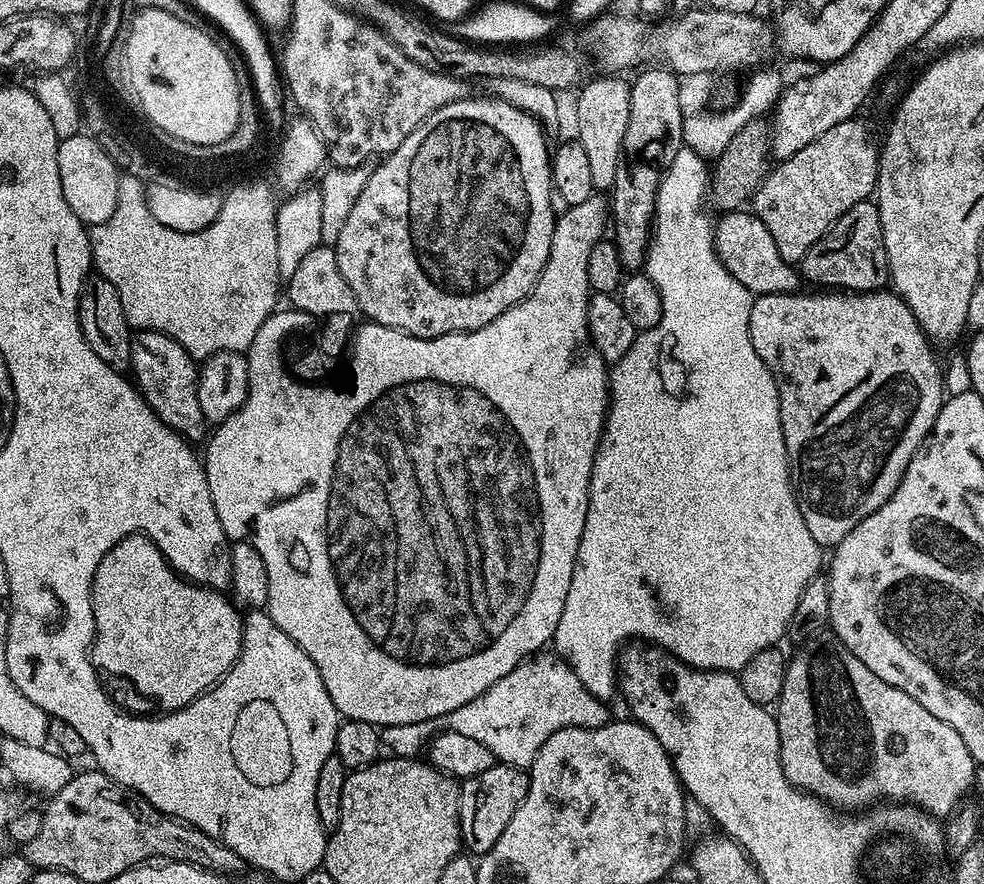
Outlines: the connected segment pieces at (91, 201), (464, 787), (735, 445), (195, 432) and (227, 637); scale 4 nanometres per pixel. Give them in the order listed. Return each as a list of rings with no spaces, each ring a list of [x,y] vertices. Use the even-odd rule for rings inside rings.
[[[77,134],[60,140],[58,146],[58,178],[62,178],[62,195],[74,214],[86,226],[105,224],[114,214],[118,202],[121,173],[117,162],[87,134]]]
[[[499,762],[490,766],[490,770],[463,781],[460,784],[460,839],[463,847],[472,854],[483,854],[492,849],[510,818],[514,818],[514,810],[522,806],[527,793],[528,772]]]
[[[687,147],[681,148],[680,153],[672,160],[672,165],[669,166],[667,172],[664,173],[664,181],[662,181],[660,189],[658,190],[654,235],[652,237],[652,243],[648,246],[648,257],[644,259],[643,271],[652,279],[654,286],[658,286],[658,294],[662,294],[662,318],[658,322],[658,326],[654,326],[648,332],[640,332],[624,357],[611,365],[610,379],[608,381],[608,390],[610,393],[608,418],[604,423],[604,433],[600,436],[600,445],[596,451],[594,466],[592,467],[592,477],[590,478],[590,486],[588,487],[586,526],[582,526],[582,542],[578,542],[578,554],[576,555],[574,574],[570,578],[570,590],[566,590],[566,606],[562,606],[562,618],[558,622],[556,632],[552,635],[551,639],[551,643],[554,645],[555,651],[558,653],[560,659],[565,660],[574,670],[578,682],[582,682],[582,686],[586,686],[586,690],[590,690],[590,694],[594,694],[594,698],[605,702],[611,701],[611,696],[613,695],[615,697],[618,692],[618,653],[623,649],[625,644],[635,641],[637,638],[641,641],[651,642],[664,648],[668,651],[668,655],[675,656],[677,660],[681,660],[684,664],[689,664],[691,668],[702,668],[706,672],[739,673],[740,669],[746,666],[746,662],[750,662],[750,658],[754,658],[754,654],[758,654],[758,650],[766,650],[767,648],[781,643],[779,640],[783,638],[784,631],[789,631],[792,619],[794,618],[794,610],[798,606],[798,598],[802,598],[802,590],[806,590],[806,586],[811,580],[821,575],[822,572],[822,560],[820,564],[822,546],[818,542],[814,542],[814,538],[810,534],[808,527],[806,527],[806,522],[800,513],[800,503],[796,501],[796,489],[792,483],[792,473],[788,467],[788,451],[786,450],[784,435],[782,434],[778,386],[774,382],[774,378],[770,374],[766,362],[762,362],[762,358],[758,358],[758,350],[754,350],[754,342],[750,342],[750,310],[752,309],[754,297],[751,292],[746,290],[746,286],[742,286],[742,282],[738,282],[738,278],[734,278],[730,275],[726,270],[726,266],[720,261],[720,256],[716,252],[713,221],[708,221],[707,214],[700,212],[700,203],[703,202],[704,196],[706,200],[710,192],[710,168],[709,165],[707,168],[704,164],[707,164],[705,157],[699,156],[694,149]]]
[[[137,331],[132,341],[130,372],[144,400],[166,426],[189,442],[205,439],[206,421],[202,406],[198,406],[198,364],[181,344],[161,332]]]
[[[143,534],[122,538],[98,562],[92,583],[92,609],[96,637],[91,658],[101,673],[121,676],[138,691],[161,704],[161,709],[185,708],[212,688],[239,658],[244,637],[244,616],[227,595],[203,588],[200,582],[185,578],[168,563],[150,537]]]

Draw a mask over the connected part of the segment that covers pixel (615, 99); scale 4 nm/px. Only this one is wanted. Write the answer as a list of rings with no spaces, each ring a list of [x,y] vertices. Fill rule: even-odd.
[[[600,74],[597,80],[589,79],[587,83],[579,89],[580,97],[576,100],[576,132],[575,135],[580,141],[582,150],[586,150],[586,159],[590,162],[590,174],[594,178],[593,189],[611,189],[612,183],[616,180],[616,175],[622,163],[622,153],[624,150],[624,139],[626,138],[626,126],[630,122],[630,90],[631,83],[616,74]]]

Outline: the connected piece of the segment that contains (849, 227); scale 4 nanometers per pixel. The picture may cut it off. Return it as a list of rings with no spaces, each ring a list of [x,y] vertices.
[[[871,199],[858,202],[842,214],[837,224],[806,254],[799,257],[798,271],[809,285],[823,286],[828,290],[850,292],[878,292],[889,283],[886,246],[882,238],[882,218],[878,206]]]

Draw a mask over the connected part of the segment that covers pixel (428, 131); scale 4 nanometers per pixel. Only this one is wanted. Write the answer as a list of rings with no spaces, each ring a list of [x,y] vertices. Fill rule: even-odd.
[[[484,94],[465,98],[458,102],[450,102],[430,114],[415,128],[390,155],[383,157],[375,165],[372,173],[367,173],[362,190],[350,210],[346,224],[338,237],[335,246],[338,258],[338,270],[342,270],[342,278],[346,278],[346,286],[356,299],[357,309],[365,312],[367,319],[374,324],[390,326],[408,336],[417,336],[423,340],[433,340],[451,332],[473,332],[498,318],[506,310],[510,310],[520,300],[525,300],[532,293],[532,287],[538,282],[546,262],[550,258],[550,242],[554,234],[557,214],[551,208],[552,161],[548,140],[544,137],[545,129],[539,120],[531,114],[523,112],[510,102],[489,98]]]

